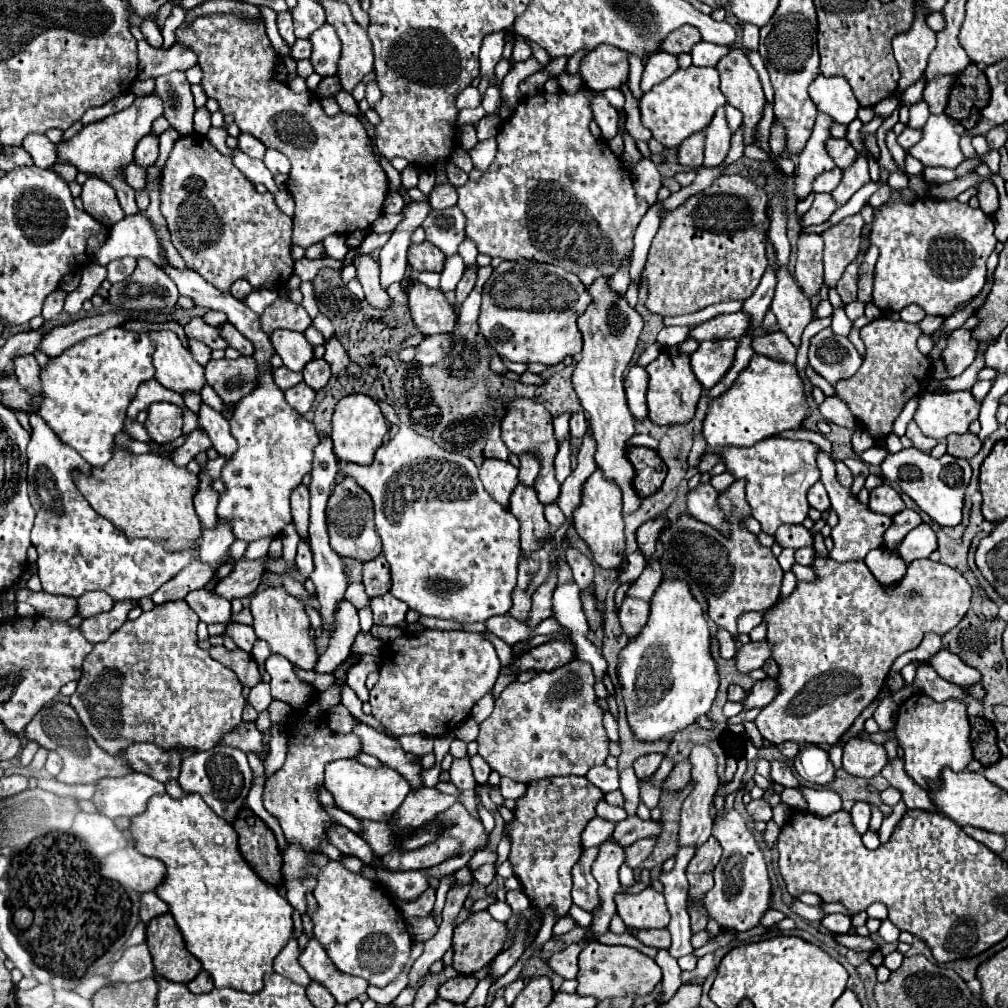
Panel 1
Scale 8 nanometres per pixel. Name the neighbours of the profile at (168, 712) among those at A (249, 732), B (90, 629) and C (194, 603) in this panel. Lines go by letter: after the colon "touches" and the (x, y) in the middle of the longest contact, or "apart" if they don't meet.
A: touches (230, 731)
B: touches (110, 634)
C: touches (192, 609)

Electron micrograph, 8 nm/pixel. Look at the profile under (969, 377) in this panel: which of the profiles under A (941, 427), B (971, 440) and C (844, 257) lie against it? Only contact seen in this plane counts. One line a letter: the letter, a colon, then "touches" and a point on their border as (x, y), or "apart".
A: touches (958, 390)
B: apart
C: apart

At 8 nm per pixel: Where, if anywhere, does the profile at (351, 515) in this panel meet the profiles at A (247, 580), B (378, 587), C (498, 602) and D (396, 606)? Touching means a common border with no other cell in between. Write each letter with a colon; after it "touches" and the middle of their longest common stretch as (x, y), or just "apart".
A: apart
B: touches (373, 559)
C: touches (372, 508)
D: apart

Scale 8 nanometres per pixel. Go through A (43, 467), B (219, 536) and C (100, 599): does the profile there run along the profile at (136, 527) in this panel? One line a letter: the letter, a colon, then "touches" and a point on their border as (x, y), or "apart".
A: touches (115, 525)
B: touches (199, 539)
C: apart

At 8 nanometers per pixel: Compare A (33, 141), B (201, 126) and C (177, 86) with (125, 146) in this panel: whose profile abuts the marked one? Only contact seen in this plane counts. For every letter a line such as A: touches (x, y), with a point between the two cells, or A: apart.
A: touches (57, 153)
B: apart
C: touches (161, 100)

